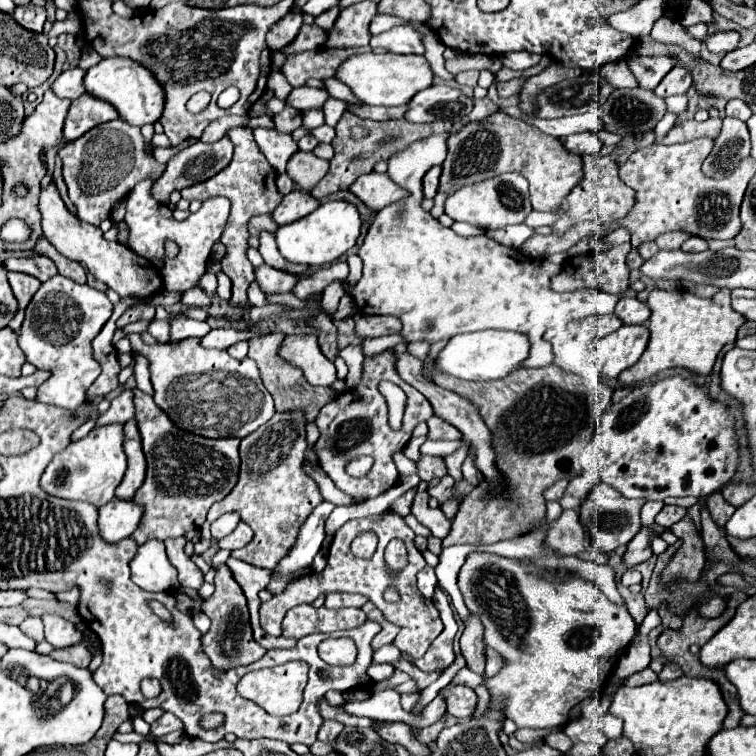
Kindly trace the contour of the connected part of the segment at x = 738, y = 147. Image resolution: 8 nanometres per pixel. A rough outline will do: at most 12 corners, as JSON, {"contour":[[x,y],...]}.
{"contour":[[725,118],[703,162],[709,178],[729,176],[751,142],[747,124]]}

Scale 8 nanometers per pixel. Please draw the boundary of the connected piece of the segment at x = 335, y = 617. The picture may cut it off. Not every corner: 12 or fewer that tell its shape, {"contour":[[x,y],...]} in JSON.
{"contour":[[291,608],[283,636],[303,638],[311,630],[339,630],[363,624],[361,608]]}

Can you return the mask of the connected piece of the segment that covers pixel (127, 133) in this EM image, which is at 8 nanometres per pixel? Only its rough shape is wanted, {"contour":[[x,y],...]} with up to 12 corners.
{"contour":[[123,118],[61,146],[77,216],[107,220],[163,166]]}

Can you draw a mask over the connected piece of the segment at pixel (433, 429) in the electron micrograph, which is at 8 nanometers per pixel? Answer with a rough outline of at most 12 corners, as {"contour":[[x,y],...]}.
{"contour":[[433,416],[429,440],[461,440],[451,424]]}

